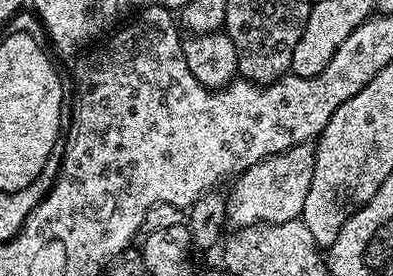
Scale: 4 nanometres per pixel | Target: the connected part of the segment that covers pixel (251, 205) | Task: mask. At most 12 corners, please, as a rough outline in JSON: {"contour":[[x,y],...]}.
{"contour":[[314,145],[269,156],[229,190],[235,228],[296,221]]}

